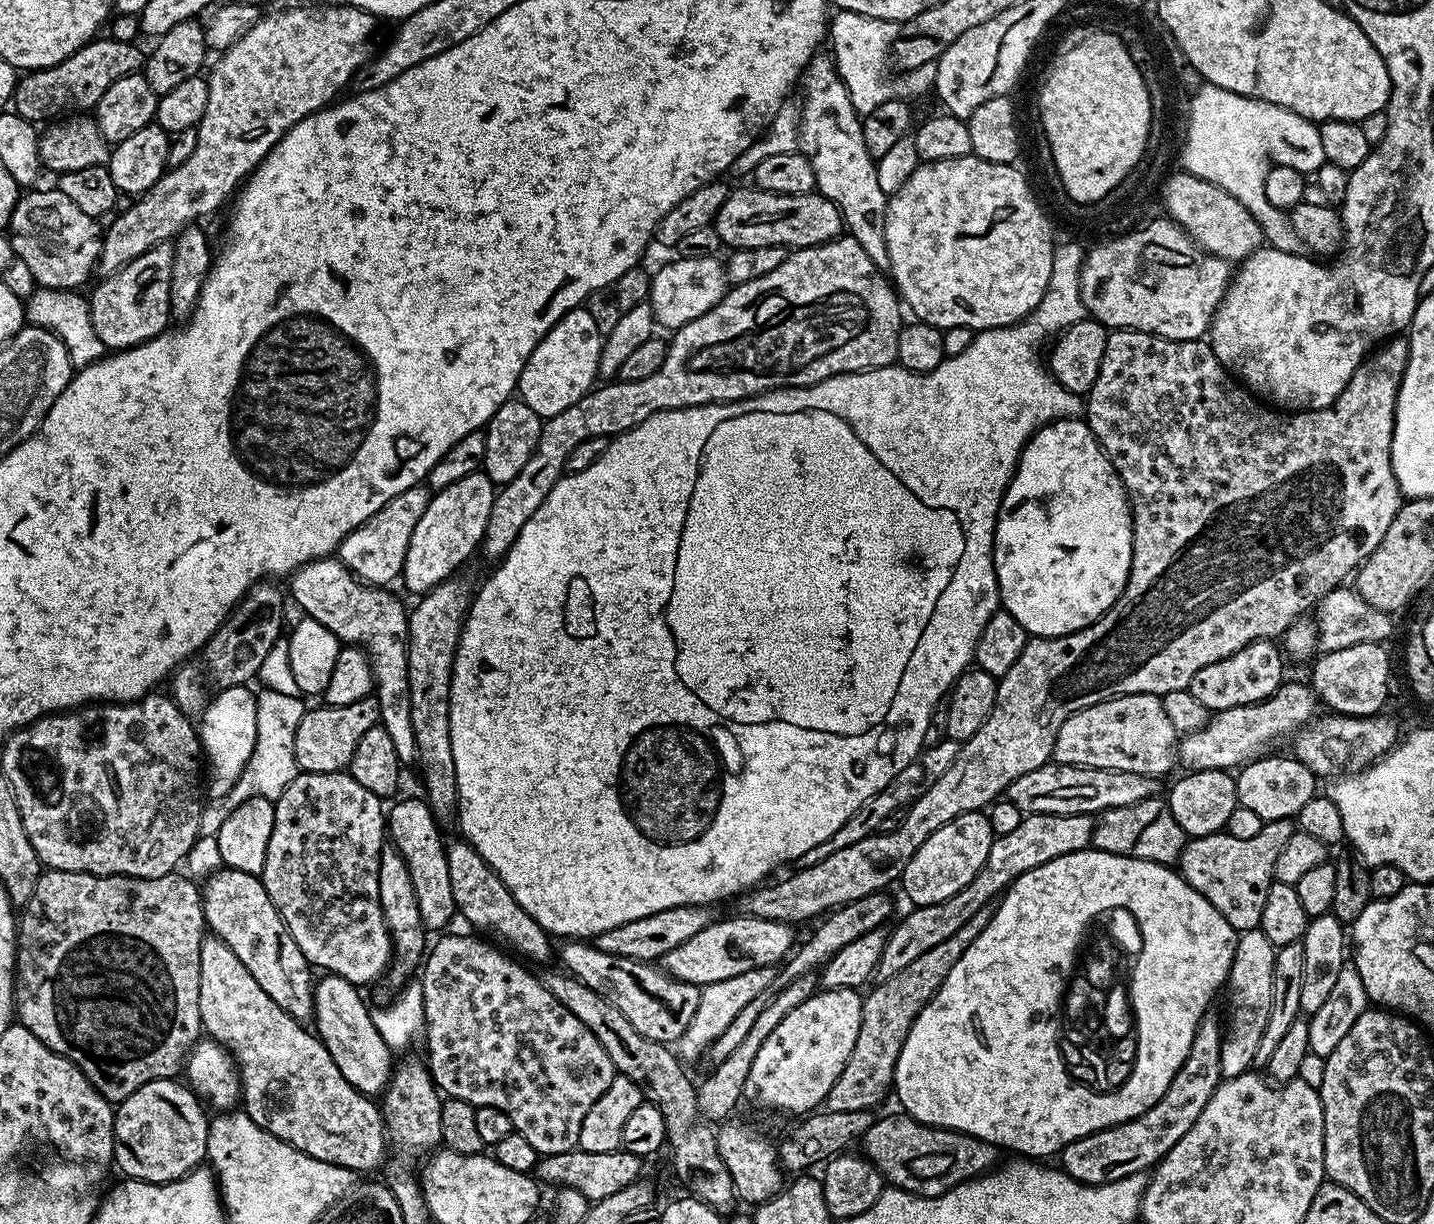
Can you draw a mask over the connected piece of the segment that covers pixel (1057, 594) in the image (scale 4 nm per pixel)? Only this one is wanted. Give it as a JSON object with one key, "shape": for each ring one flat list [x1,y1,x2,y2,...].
{"shape":[[1083,419,1056,420,1045,428,1040,428,1028,440,1020,455,1020,461,1016,464,1016,472,1012,476,1012,481,1008,483,1000,503,1000,513,996,519,996,533,992,543,992,561,996,571,996,581,1000,587,1003,611,1009,612,1024,627,1025,632,1036,638,1065,636,1090,626,1102,614,1109,612,1116,599,1124,592,1132,565,1132,510,1128,502,1128,493,1124,491,1124,484,1120,481,1115,466,1105,454,1103,444,1096,441]]}

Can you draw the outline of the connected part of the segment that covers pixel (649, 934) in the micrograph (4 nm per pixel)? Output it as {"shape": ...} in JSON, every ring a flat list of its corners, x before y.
{"shape":[[683,904,670,910,662,910,654,914,646,914,646,918,634,918,634,922,622,922,622,926,614,926,610,930,602,930,594,938,594,943,602,954,614,954,618,958,658,962,670,950,682,946,689,938,694,938,698,930,706,930,714,919,711,907,703,904]]}

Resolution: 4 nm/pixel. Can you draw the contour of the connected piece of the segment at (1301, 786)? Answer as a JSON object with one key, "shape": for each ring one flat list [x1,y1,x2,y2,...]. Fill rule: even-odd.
{"shape":[[1276,754,1269,755,1267,758,1261,758,1252,761,1251,764,1245,764,1235,773,1236,778,1236,802,1239,807,1251,810,1253,814,1258,814,1265,822,1270,820,1292,820,1310,802,1312,796,1317,795,1318,778,1304,764,1295,758,1289,760,1279,760]]}

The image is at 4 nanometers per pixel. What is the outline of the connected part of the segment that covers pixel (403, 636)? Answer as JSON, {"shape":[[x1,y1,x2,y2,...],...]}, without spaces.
{"shape":[[334,556,312,560,303,564,289,576,287,584,289,597,305,611,304,614,322,626,326,626,341,643,352,646,362,646,371,662,374,695,379,702,380,723,393,739,395,753,398,754,401,765,410,766,416,760,414,746,414,730,410,721,410,686,408,664,408,610,390,592,382,586,367,585,357,579,355,575,341,561]]}

